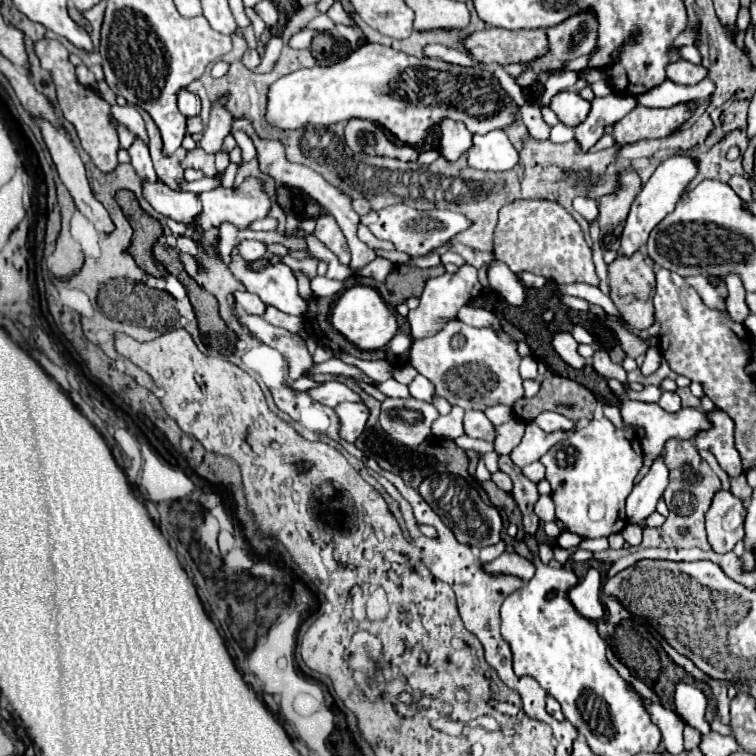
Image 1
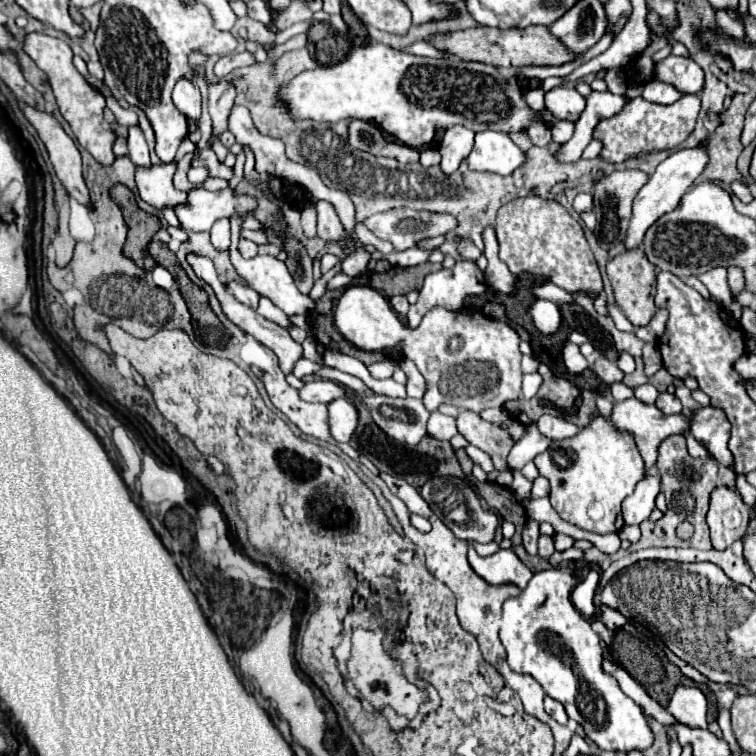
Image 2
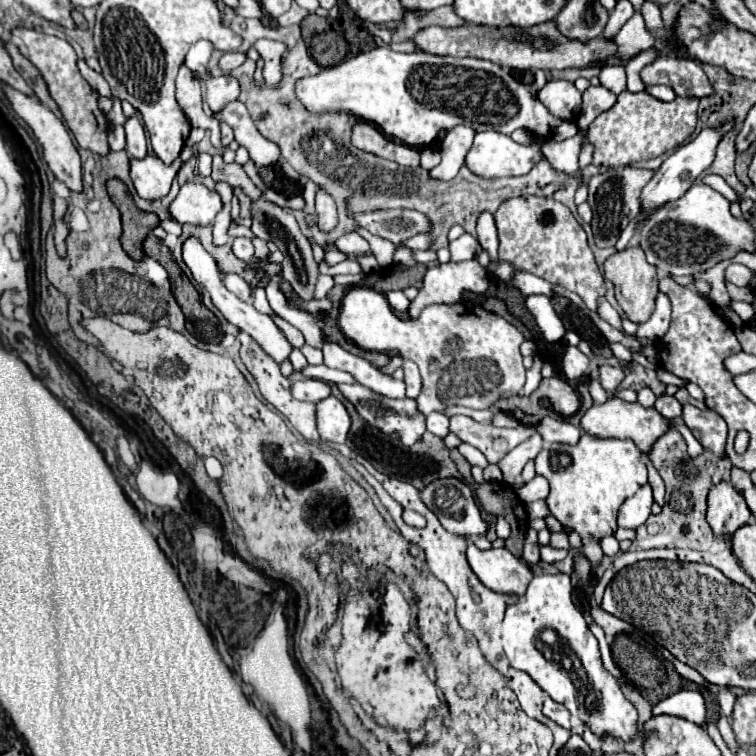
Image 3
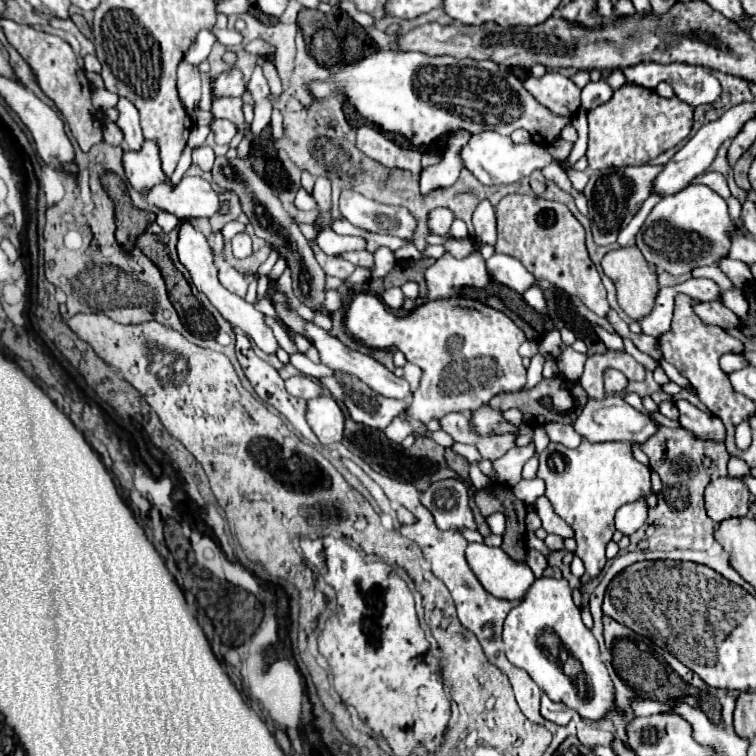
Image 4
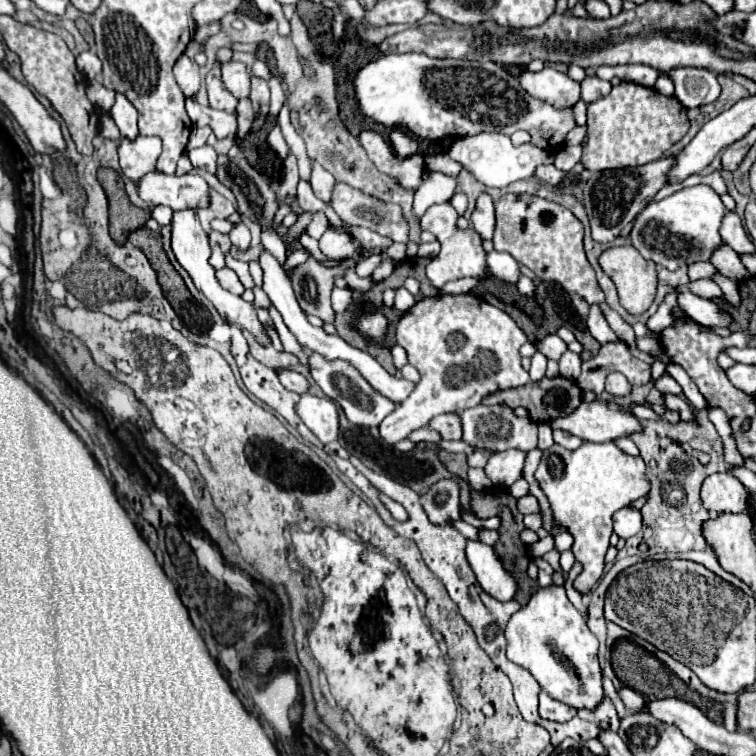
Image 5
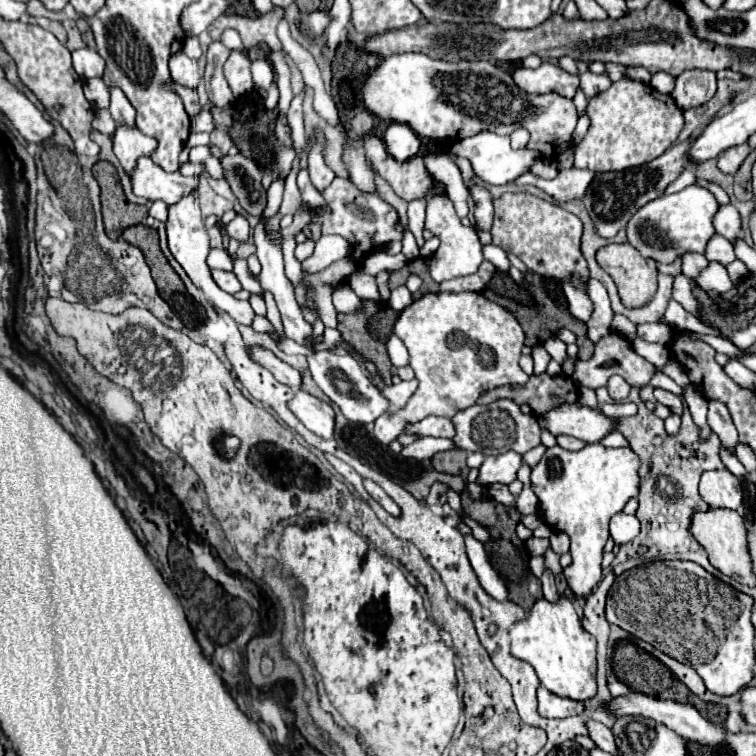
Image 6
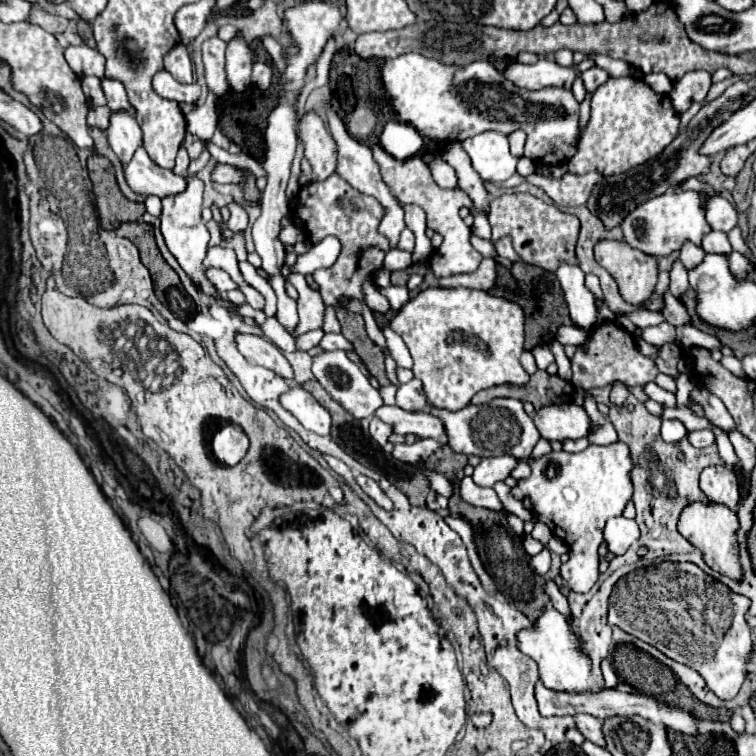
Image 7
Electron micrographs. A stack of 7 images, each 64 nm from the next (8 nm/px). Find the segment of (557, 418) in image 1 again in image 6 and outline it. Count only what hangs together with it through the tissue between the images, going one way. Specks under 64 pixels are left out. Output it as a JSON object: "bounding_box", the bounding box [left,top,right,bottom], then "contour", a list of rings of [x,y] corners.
{"bounding_box":[556,436,586,450],"contour":[[[558,436],[556,442],[558,442],[558,446],[566,448],[566,450],[580,450],[580,448],[586,446],[584,440],[576,440],[576,438],[572,438],[572,436]]]}

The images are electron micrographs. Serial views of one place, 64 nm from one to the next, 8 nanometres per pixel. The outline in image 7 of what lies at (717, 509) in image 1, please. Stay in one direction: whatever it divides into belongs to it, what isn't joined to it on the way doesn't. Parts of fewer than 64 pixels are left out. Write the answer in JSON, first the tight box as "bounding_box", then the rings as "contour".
{"bounding_box":[700,466,740,510],"contour":[[[708,466],[700,476],[700,490],[714,504],[736,510],[740,502],[740,486],[736,474],[728,466]]]}

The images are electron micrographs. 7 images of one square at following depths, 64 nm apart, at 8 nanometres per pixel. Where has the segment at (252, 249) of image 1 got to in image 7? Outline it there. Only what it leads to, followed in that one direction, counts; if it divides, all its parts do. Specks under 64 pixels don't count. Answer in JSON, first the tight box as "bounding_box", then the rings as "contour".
{"bounding_box":[226,204,248,232],"contour":[[[230,204],[228,206],[230,208],[230,212],[232,212],[232,216],[230,216],[230,220],[226,222],[226,226],[228,226],[228,230],[230,232],[244,232],[246,228],[248,228],[248,214],[246,214],[246,210],[240,206],[240,204]]]}

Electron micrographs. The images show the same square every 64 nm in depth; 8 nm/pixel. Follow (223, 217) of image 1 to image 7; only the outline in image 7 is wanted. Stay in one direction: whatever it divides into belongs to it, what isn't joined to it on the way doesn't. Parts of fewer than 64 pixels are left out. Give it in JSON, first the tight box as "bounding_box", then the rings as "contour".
{"bounding_box":[124,148,188,198],"contour":[[[144,148],[136,150],[130,164],[124,166],[124,174],[132,192],[140,196],[154,194],[158,198],[164,198],[184,192],[188,184],[184,176],[176,176],[172,170],[164,170],[158,164],[154,164]]]}

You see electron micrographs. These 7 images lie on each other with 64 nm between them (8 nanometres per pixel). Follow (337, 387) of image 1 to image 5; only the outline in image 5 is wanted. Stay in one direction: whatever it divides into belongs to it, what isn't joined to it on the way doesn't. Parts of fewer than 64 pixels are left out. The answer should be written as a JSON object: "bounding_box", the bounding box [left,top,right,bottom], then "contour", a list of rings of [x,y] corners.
{"bounding_box":[278,370,310,394],"contour":[[[284,370],[284,372],[280,372],[278,376],[280,376],[282,386],[284,386],[286,390],[290,390],[290,392],[296,392],[296,394],[306,394],[306,392],[310,390],[308,380],[306,380],[302,374],[298,374],[298,372]]]}

